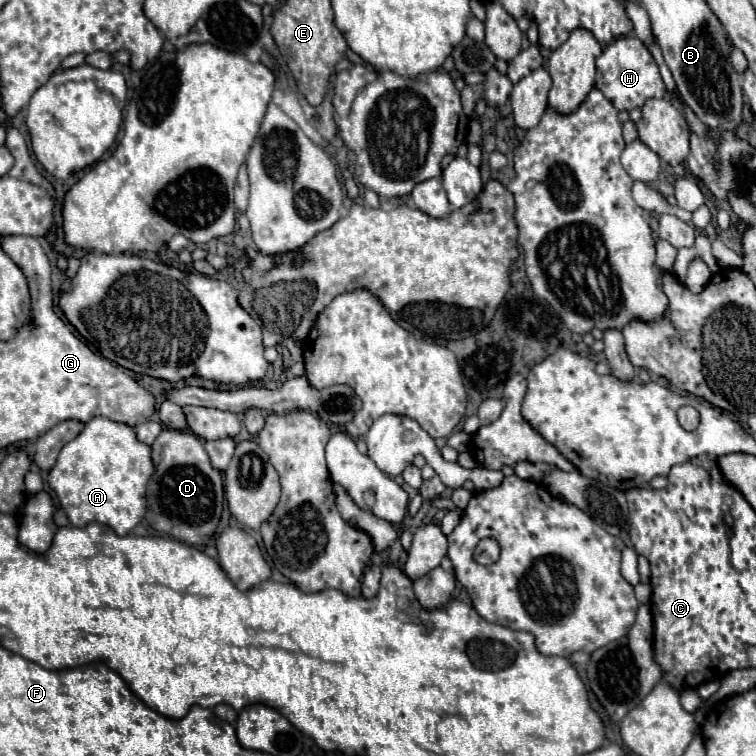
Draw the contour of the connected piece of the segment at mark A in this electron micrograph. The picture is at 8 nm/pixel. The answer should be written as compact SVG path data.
M94 417L74 441L62 447L48 475L48 483L56 491L60 507L74 527L96 521L124 535L130 533L146 513L146 483L152 473L152 447L138 441L134 427L120 425L106 417Z

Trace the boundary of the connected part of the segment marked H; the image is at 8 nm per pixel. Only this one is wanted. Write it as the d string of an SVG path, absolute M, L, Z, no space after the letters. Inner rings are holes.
M632 35L620 37L610 43L596 59L596 89L600 89L618 111L632 111L636 107L642 107L644 101L650 97L660 99L666 95L666 87L662 83L656 61L652 59L646 45Z

